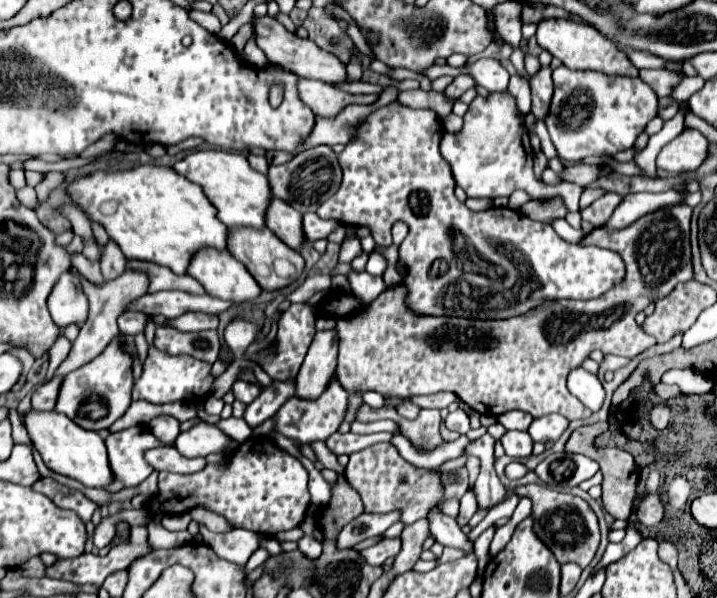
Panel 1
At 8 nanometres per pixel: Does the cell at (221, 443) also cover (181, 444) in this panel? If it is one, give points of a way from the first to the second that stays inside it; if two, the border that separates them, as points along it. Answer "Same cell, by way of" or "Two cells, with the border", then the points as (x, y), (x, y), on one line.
Same cell, by way of (201, 442)

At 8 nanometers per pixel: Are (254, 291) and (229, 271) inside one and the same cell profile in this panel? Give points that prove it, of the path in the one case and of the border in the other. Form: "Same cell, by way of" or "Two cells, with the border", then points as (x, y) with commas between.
Same cell, by way of (241, 277)

